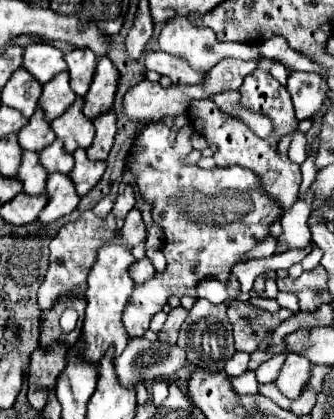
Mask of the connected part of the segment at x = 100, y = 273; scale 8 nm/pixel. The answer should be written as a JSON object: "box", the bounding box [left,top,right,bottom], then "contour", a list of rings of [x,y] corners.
{"box":[81,244,135,364],"contour":[[[105,244],[99,250],[97,262],[89,274],[89,288],[85,292],[87,296],[87,310],[85,310],[85,322],[83,322],[83,332],[81,332],[81,340],[83,344],[83,356],[97,364],[103,354],[115,346],[115,358],[125,350],[127,342],[129,342],[129,334],[125,334],[123,328],[123,312],[125,312],[125,302],[129,298],[129,294],[133,292],[133,280],[129,276],[129,266],[135,262],[131,250],[123,244]]]}

